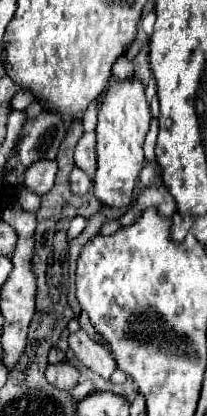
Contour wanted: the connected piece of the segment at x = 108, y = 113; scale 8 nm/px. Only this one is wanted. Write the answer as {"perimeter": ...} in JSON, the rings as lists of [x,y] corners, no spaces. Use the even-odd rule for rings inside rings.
{"perimeter":[[[111,78],[105,90],[105,96],[99,102],[97,114],[97,172],[93,178],[93,192],[101,204],[123,208],[133,202],[135,180],[145,164],[143,156],[143,140],[149,132],[151,110],[145,98],[145,86],[139,78],[117,80]]]}

